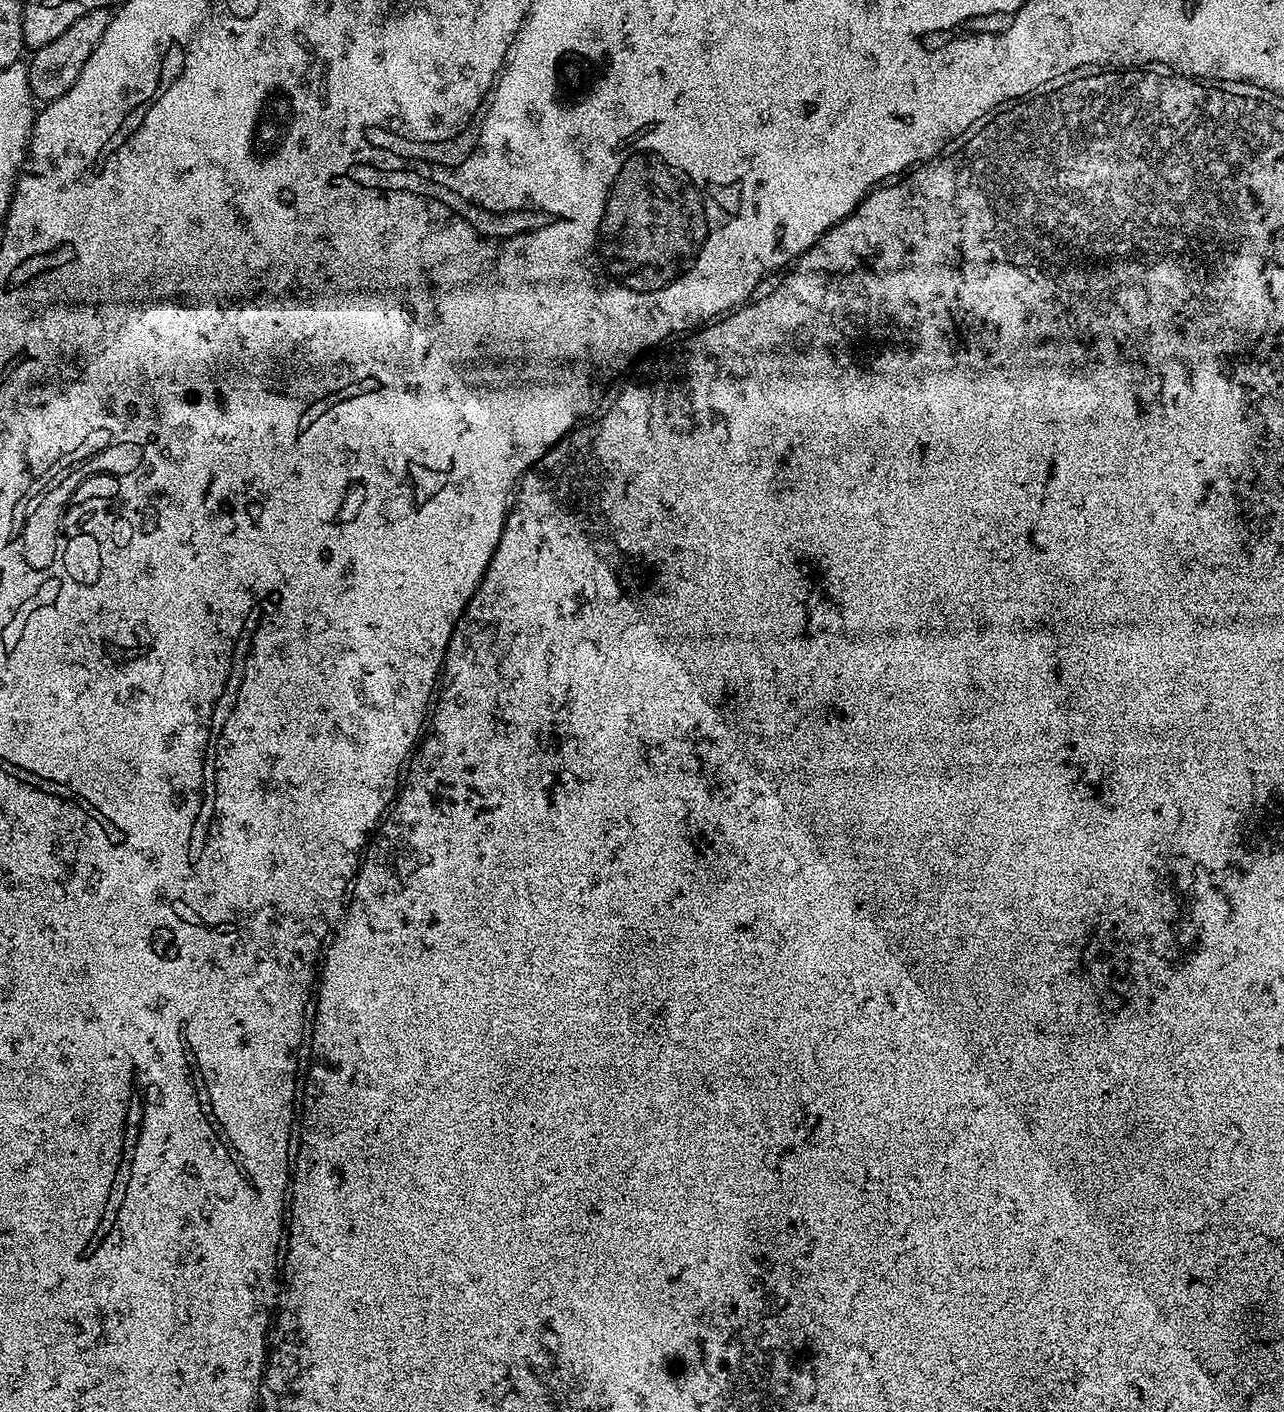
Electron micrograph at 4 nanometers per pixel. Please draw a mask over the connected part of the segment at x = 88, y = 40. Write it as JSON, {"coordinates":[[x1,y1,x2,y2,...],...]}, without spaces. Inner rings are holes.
{"coordinates":[[95,8,90,10,90,14,82,14,74,26,66,26,66,31,54,42,46,42,46,46,35,49,31,53,32,61,27,61,28,81,33,97,37,101,47,102,62,98,70,86,82,74,82,66,86,66,86,58,94,54,102,34,106,34,106,26,112,21,112,12,107,8]]}

